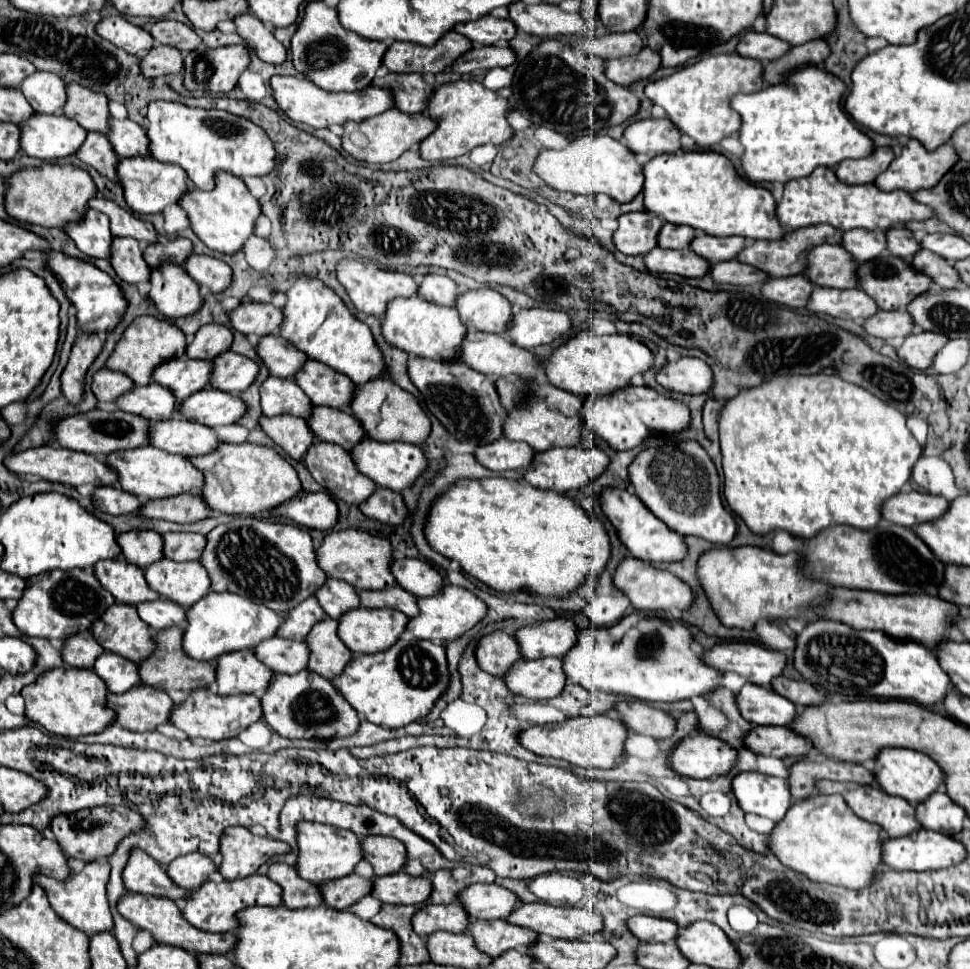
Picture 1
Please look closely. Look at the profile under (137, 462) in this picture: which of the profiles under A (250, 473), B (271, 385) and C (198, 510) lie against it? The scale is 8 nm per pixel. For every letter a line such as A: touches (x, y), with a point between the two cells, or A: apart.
A: touches (198, 470)
B: apart
C: touches (169, 496)

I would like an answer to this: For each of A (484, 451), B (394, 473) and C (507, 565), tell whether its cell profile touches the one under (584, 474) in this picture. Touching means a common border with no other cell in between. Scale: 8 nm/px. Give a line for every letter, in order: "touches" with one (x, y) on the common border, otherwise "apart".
A: touches (530, 462)
B: apart
C: touches (542, 489)

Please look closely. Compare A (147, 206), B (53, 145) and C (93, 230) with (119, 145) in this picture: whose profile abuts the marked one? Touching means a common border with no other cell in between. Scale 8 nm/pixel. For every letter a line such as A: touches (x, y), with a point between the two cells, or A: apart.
A: touches (133, 156)
B: apart
C: apart

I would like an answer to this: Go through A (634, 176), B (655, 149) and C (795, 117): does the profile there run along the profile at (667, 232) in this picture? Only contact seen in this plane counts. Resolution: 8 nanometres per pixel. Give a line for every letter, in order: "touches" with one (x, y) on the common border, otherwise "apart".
A: apart
B: apart
C: apart

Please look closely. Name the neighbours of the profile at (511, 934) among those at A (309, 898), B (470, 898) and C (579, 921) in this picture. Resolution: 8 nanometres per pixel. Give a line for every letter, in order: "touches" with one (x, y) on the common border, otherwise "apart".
A: apart
B: touches (489, 919)
C: touches (523, 926)

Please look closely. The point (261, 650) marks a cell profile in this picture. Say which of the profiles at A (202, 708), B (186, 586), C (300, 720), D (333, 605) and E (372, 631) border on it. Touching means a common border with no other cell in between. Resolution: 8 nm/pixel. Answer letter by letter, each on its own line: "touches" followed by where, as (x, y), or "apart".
A: apart
B: apart
C: touches (288, 673)
D: apart
E: apart

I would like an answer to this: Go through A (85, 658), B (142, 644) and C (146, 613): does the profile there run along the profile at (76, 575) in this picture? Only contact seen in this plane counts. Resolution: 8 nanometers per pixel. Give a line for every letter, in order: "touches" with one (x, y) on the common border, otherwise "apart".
A: touches (76, 632)
B: touches (102, 615)
C: apart

